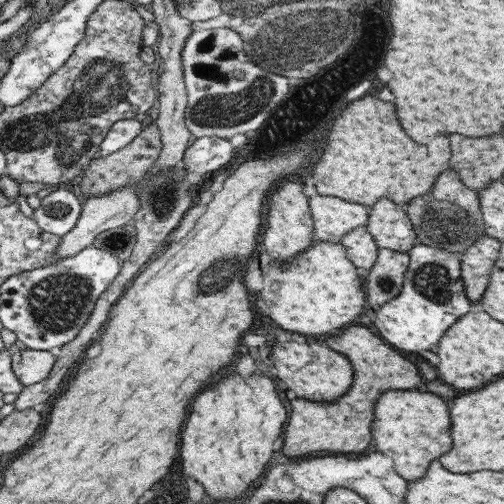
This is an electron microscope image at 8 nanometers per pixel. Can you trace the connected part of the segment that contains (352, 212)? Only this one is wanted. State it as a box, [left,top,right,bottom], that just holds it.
[309,195,370,243]

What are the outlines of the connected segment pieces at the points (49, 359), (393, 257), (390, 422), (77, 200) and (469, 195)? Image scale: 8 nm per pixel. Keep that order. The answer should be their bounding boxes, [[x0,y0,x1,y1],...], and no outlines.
[[11,349,54,386],[364,247,410,307],[371,389,452,481],[33,188,83,237],[404,169,485,254]]

